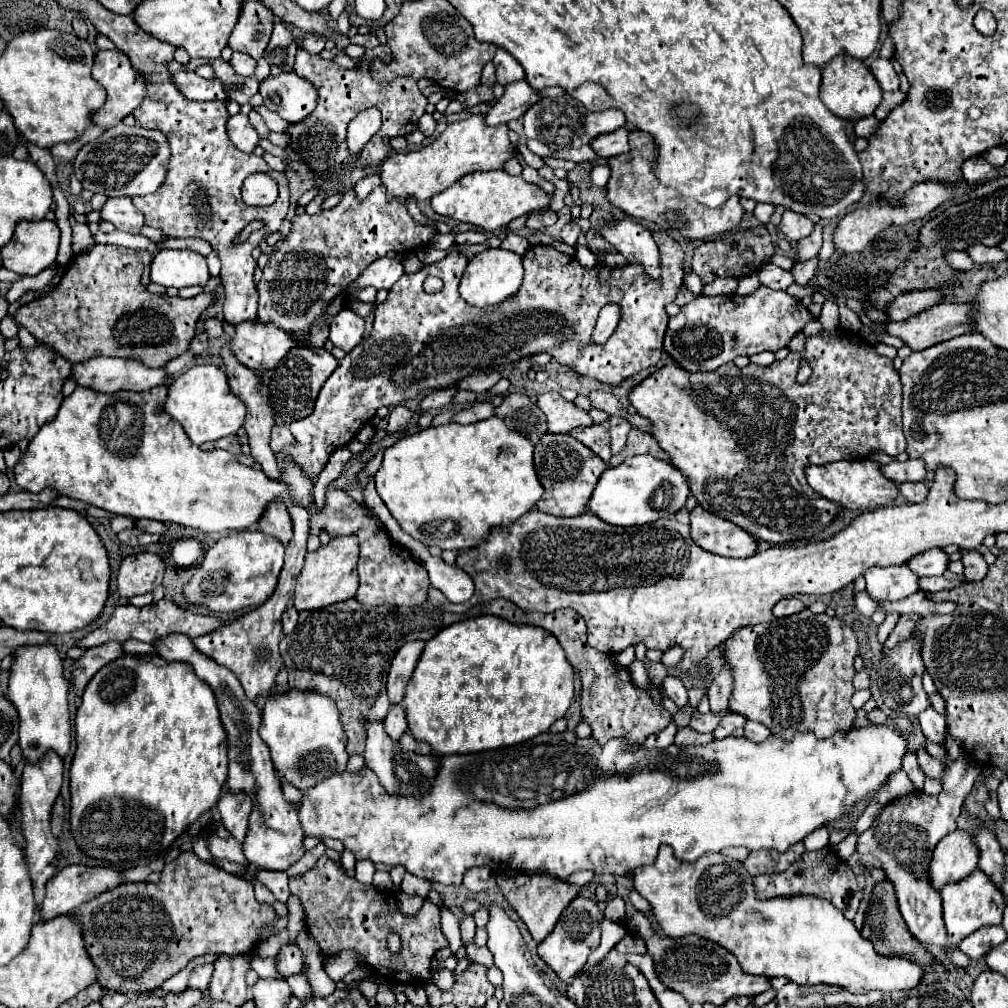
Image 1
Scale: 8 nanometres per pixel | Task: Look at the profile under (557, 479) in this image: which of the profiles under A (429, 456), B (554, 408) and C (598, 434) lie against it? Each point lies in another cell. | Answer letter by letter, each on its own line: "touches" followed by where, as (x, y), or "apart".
A: touches (537, 476)
B: touches (559, 432)
C: touches (588, 447)

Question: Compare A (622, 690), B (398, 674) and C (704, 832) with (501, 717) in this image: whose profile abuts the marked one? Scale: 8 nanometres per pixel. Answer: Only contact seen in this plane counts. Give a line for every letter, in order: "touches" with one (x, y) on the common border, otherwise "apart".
A: touches (537, 626)
B: touches (412, 673)
C: touches (494, 749)

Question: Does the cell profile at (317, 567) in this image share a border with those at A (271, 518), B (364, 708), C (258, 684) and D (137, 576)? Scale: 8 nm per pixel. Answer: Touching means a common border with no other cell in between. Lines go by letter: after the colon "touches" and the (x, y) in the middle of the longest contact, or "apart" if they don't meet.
A: apart
B: touches (327, 605)
C: touches (297, 577)
D: apart

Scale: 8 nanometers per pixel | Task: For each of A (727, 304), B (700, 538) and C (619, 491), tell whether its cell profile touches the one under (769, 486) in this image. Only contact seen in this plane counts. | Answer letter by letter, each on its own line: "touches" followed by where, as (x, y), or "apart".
A: touches (700, 370)
B: touches (728, 521)
C: touches (682, 475)

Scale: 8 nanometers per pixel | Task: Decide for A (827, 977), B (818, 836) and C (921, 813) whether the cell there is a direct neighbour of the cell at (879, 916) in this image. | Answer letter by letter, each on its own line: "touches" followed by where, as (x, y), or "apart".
A: touches (890, 955)
B: apart
C: touches (902, 915)

